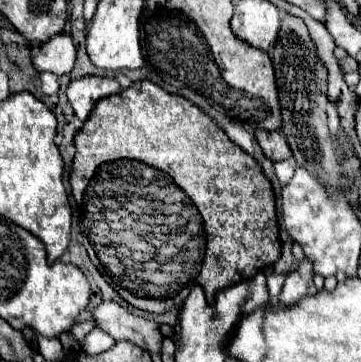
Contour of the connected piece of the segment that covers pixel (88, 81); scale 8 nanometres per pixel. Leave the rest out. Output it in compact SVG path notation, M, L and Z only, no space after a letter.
M83 76L73 80L67 86L67 98L77 114L77 118L85 120L91 112L91 108L95 106L97 100L119 92L121 86L115 78L107 78L107 76Z

